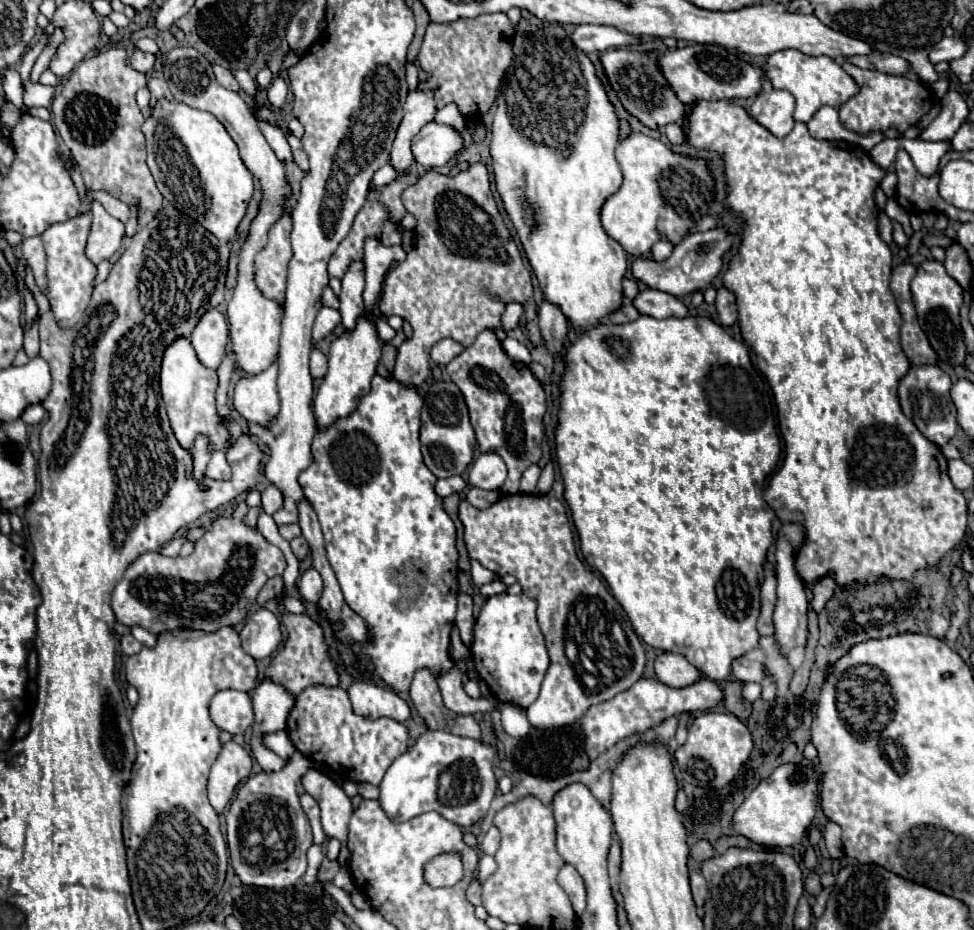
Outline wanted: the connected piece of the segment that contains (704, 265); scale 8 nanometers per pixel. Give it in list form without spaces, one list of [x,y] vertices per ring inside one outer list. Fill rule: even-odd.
[[[715,227],[705,233],[691,233],[673,249],[671,257],[661,263],[649,261],[645,257],[637,257],[633,261],[633,277],[637,281],[647,283],[651,289],[659,289],[659,291],[671,293],[675,297],[683,297],[693,291],[701,291],[721,273],[723,255],[731,251],[733,243],[735,243],[735,237],[725,227]]]

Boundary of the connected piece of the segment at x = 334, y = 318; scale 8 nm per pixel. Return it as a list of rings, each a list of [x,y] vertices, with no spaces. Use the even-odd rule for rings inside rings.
[[[323,307],[315,319],[315,329],[313,329],[313,339],[311,343],[317,345],[321,339],[325,339],[329,333],[333,333],[335,325],[341,321],[341,315],[339,311],[335,309],[329,309],[329,307]]]

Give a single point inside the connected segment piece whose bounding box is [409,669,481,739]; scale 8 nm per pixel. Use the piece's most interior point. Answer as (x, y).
(425, 695)

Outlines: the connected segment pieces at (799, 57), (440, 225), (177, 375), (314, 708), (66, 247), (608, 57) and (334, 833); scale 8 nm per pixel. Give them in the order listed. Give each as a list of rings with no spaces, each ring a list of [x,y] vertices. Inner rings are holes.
[[[785,49],[777,51],[767,59],[765,65],[767,79],[775,89],[785,89],[795,97],[795,121],[807,123],[823,105],[831,105],[839,109],[843,103],[847,103],[851,97],[859,93],[859,85],[855,79],[841,69],[831,57],[813,57],[805,55],[797,49]]]
[[[473,163],[467,171],[461,171],[455,177],[427,171],[417,183],[415,181],[415,177],[403,173],[389,183],[383,193],[369,193],[349,235],[329,259],[329,277],[341,279],[349,261],[363,257],[363,239],[379,237],[387,215],[391,215],[393,221],[401,221],[407,209],[417,217],[415,247],[407,253],[405,261],[385,275],[379,309],[383,315],[399,315],[411,323],[413,337],[403,341],[397,349],[393,375],[405,385],[413,383],[419,387],[431,373],[429,349],[437,341],[451,337],[467,347],[475,341],[481,329],[501,329],[505,303],[525,303],[533,295],[533,287],[521,253],[491,195],[485,165]],[[439,211],[447,213],[441,215]],[[491,295],[501,297],[501,301],[493,301]]]
[[[179,335],[163,353],[163,363],[161,363],[161,397],[163,397],[163,403],[165,403],[165,409],[167,409],[173,433],[175,433],[177,441],[181,443],[181,447],[191,449],[193,447],[193,437],[197,433],[207,433],[211,437],[211,449],[213,451],[215,449],[223,449],[223,451],[227,449],[225,441],[227,441],[229,433],[227,433],[227,427],[221,423],[221,417],[217,415],[217,409],[215,409],[215,389],[217,389],[217,373],[213,369],[207,369],[199,361],[199,357],[197,357],[189,337]]]
[[[325,685],[305,687],[297,695],[295,707],[287,719],[287,733],[297,751],[317,763],[327,765],[341,779],[373,785],[379,785],[387,767],[401,753],[405,753],[409,739],[403,723],[389,717],[365,719],[361,715],[355,715],[347,693],[341,687]]]
[[[91,213],[77,215],[65,223],[51,225],[43,235],[45,251],[47,251],[47,279],[49,279],[49,303],[55,313],[55,319],[61,327],[69,329],[81,321],[89,299],[91,299],[91,281],[95,277],[95,265],[85,257],[85,241],[89,235]]]
[[[609,49],[599,55],[599,61],[605,69],[605,77],[613,87],[613,91],[617,93],[617,99],[621,101],[621,105],[649,129],[675,123],[679,121],[679,117],[685,115],[685,109],[681,107],[679,97],[669,87],[661,71],[657,69],[657,57],[659,55],[655,53],[641,53],[635,49]]]
[[[309,769],[303,775],[303,787],[309,795],[313,795],[321,807],[321,825],[327,837],[335,837],[341,841],[339,865],[347,867],[351,851],[347,847],[347,827],[353,815],[351,797],[339,787],[331,777],[317,769]]]

